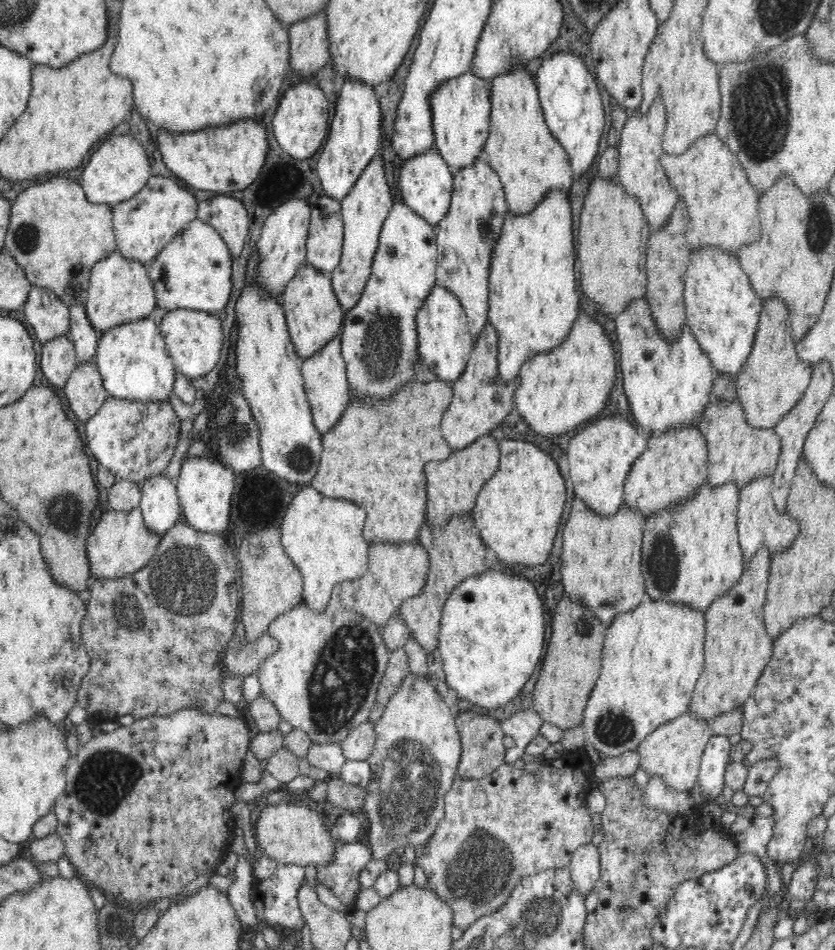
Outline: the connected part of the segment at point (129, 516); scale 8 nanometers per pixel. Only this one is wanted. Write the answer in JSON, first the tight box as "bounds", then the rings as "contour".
{"bounds":[87,507,162,579],"contour":[[[140,507],[130,512],[107,509],[100,522],[87,536],[87,557],[91,574],[98,579],[118,579],[144,568],[154,556],[162,536],[152,532],[145,524]]]}

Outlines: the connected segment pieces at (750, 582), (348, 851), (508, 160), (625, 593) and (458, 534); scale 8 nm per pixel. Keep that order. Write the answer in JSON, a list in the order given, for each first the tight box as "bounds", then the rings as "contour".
[{"bounds":[689,546,773,722],"contour":[[[765,546],[752,556],[750,562],[744,563],[744,572],[734,588],[728,590],[728,594],[717,599],[705,612],[705,664],[696,680],[694,692],[689,704],[689,711],[697,718],[703,718],[707,722],[722,716],[724,712],[743,708],[746,700],[750,698],[754,684],[758,682],[765,666],[773,653],[773,639],[767,635],[764,626],[763,610],[767,596],[771,555]]]},{"bounds":[316,842,372,912],"contour":[[[336,842],[335,846],[333,864],[316,867],[317,880],[328,887],[349,912],[354,909],[361,891],[359,874],[371,861],[372,854],[368,846],[360,842]]]},{"bounds":[482,64,575,216],"contour":[[[518,64],[510,72],[504,72],[502,76],[490,80],[490,129],[482,150],[483,157],[498,173],[509,211],[516,216],[530,214],[536,208],[536,204],[540,204],[544,196],[554,188],[569,196],[575,177],[565,148],[555,139],[546,125],[534,76],[528,75],[524,67],[525,65]]]},{"bounds":[562,496,646,628],"contour":[[[574,496],[569,519],[562,530],[563,592],[597,615],[608,628],[616,614],[636,609],[646,599],[641,548],[645,519],[625,502],[614,516],[600,516]]]},{"bounds":[399,514,486,654],"contour":[[[454,514],[442,526],[429,526],[427,520],[425,520],[420,528],[418,541],[429,554],[426,584],[422,588],[422,594],[410,596],[410,598],[404,600],[405,604],[402,604],[399,615],[411,630],[411,638],[419,646],[422,646],[427,654],[430,654],[438,646],[438,630],[440,618],[446,605],[446,598],[452,594],[452,590],[462,580],[486,572],[486,546],[482,542],[479,530],[475,527],[475,520],[470,514]]]}]

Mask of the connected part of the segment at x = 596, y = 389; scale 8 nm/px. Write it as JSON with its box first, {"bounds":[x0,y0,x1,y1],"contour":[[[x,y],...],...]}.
{"bounds":[514,310,616,436],"contour":[[[580,310],[568,339],[554,351],[528,360],[519,372],[519,380],[520,384],[516,388],[514,402],[516,410],[529,424],[529,428],[540,436],[562,436],[566,432],[574,432],[578,426],[582,427],[601,416],[604,406],[608,403],[616,380],[614,346],[602,329],[602,325]]]}

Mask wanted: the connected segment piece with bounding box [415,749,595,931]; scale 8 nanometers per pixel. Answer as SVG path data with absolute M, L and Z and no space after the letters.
M553 749L549 754L545 754L542 758L532 761L532 766L535 766L534 772L530 770L530 764L523 768L518 768L514 764L505 763L496 768L489 776L484 778L462 778L459 775L454 776L450 790L446 792L444 797L444 808L446 808L446 816L439 820L436 824L437 832L430 838L426 845L419 845L415 850L415 865L422 868L426 877L428 877L428 886L435 890L437 895L445 902L453 912L453 926L460 930L466 930L471 924L474 924L478 918L491 914L498 910L506 898L512 894L512 890L525 878L531 875L538 875L549 869L564 869L571 864L572 855L577 852L579 847L590 845L592 836L594 836L594 824L591 821L591 815L584 806L583 796L587 789L593 784L592 774L593 767L590 758L584 750L578 751L563 751Z

